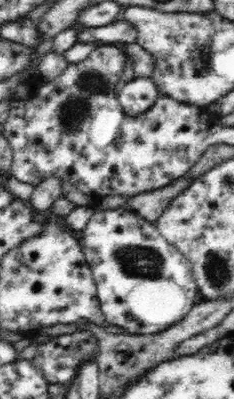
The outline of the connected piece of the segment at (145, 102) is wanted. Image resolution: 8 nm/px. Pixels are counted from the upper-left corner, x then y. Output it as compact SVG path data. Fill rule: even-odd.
M134 78L121 88L118 101L123 111L134 117L151 110L158 96L157 87L150 78Z

